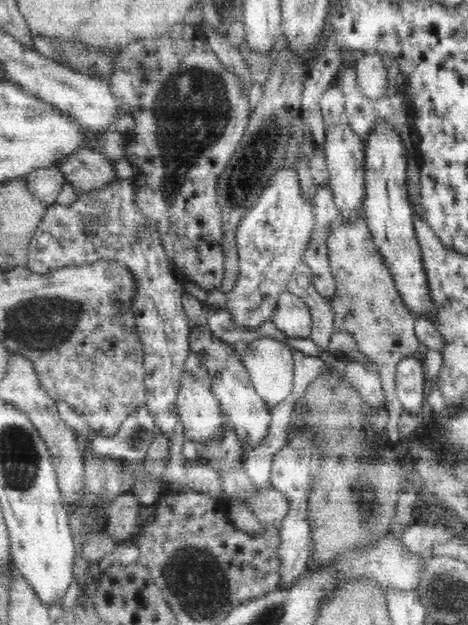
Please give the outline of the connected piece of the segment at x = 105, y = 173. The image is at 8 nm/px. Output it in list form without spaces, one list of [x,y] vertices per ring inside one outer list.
[[[81,147],[55,165],[77,192],[90,193],[118,180],[113,162],[95,148]]]

